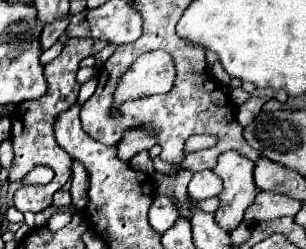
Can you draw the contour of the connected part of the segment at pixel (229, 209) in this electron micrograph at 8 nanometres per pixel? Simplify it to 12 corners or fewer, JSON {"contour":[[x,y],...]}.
{"contour":[[237,151],[219,155],[223,181],[215,217],[229,233],[257,195],[255,163]]}

